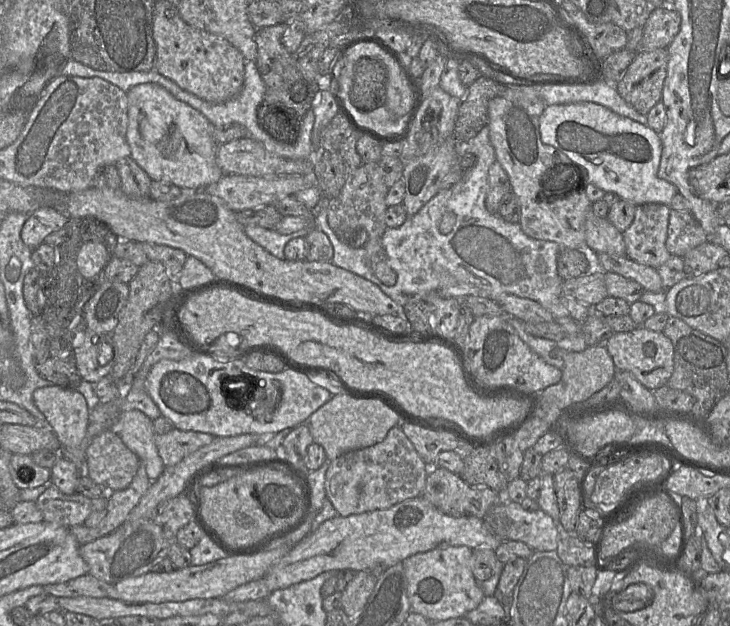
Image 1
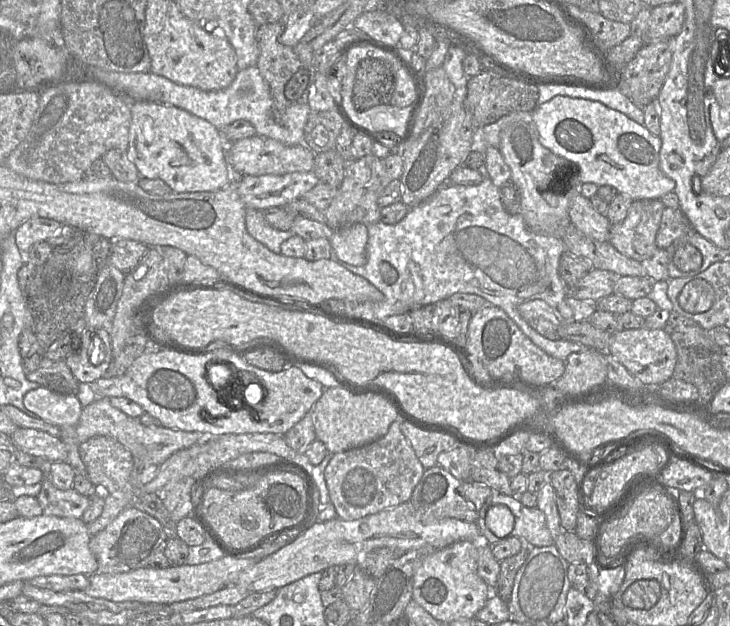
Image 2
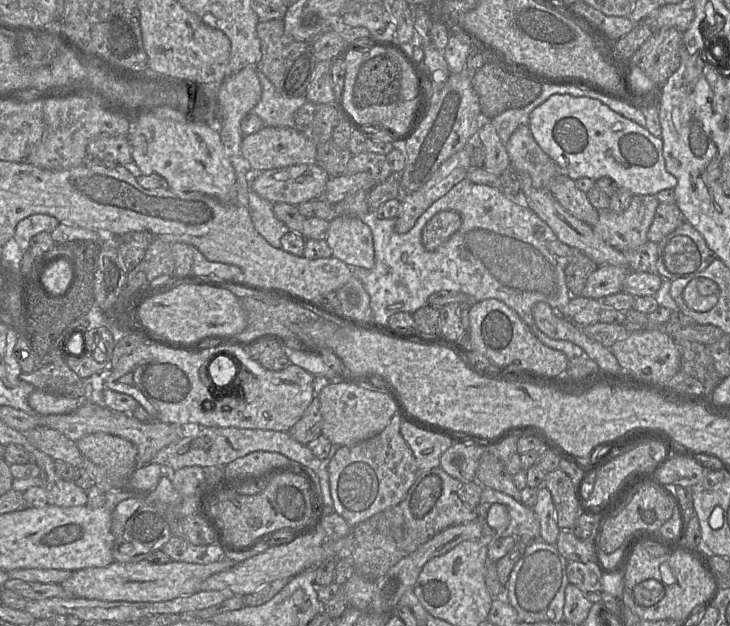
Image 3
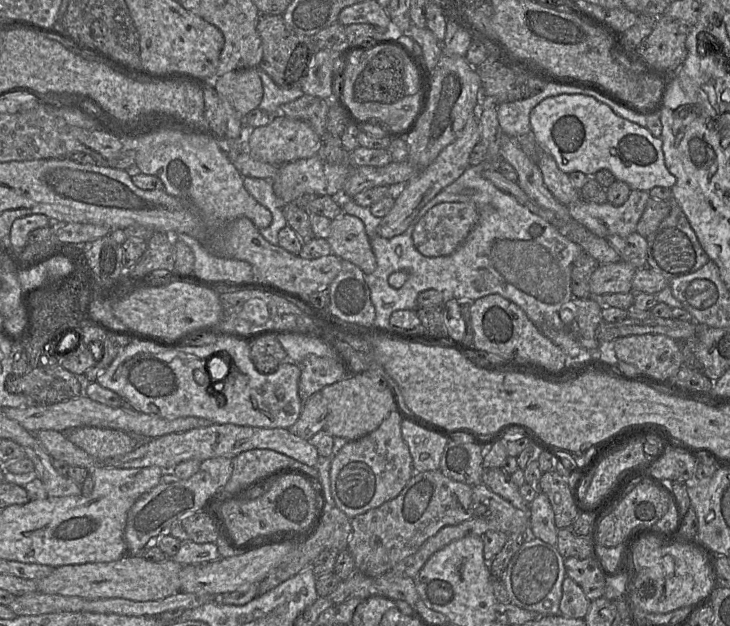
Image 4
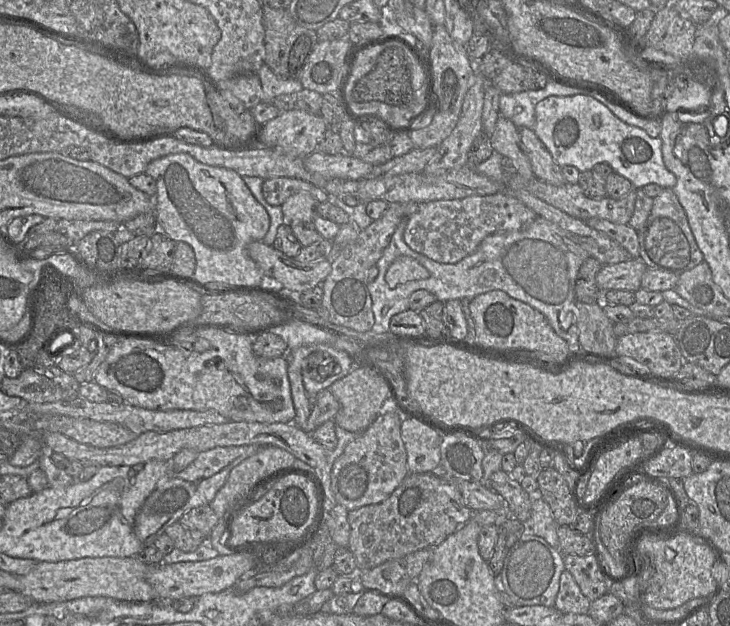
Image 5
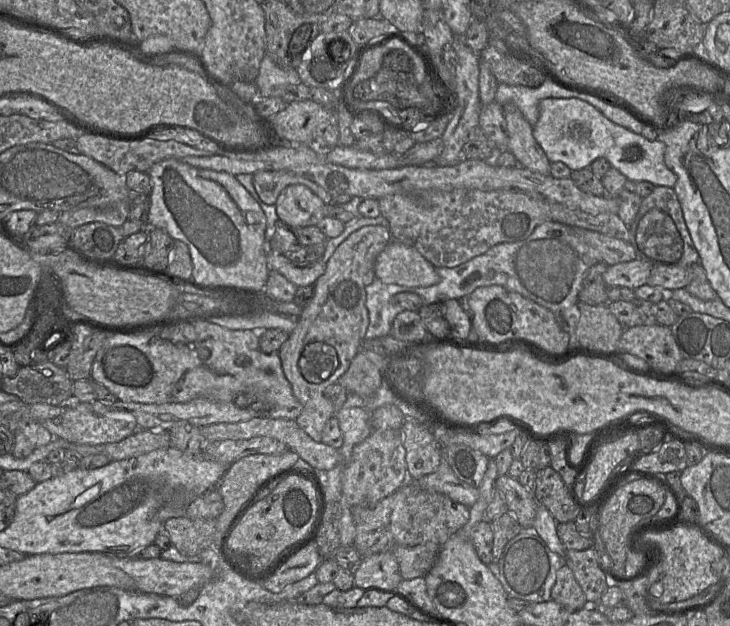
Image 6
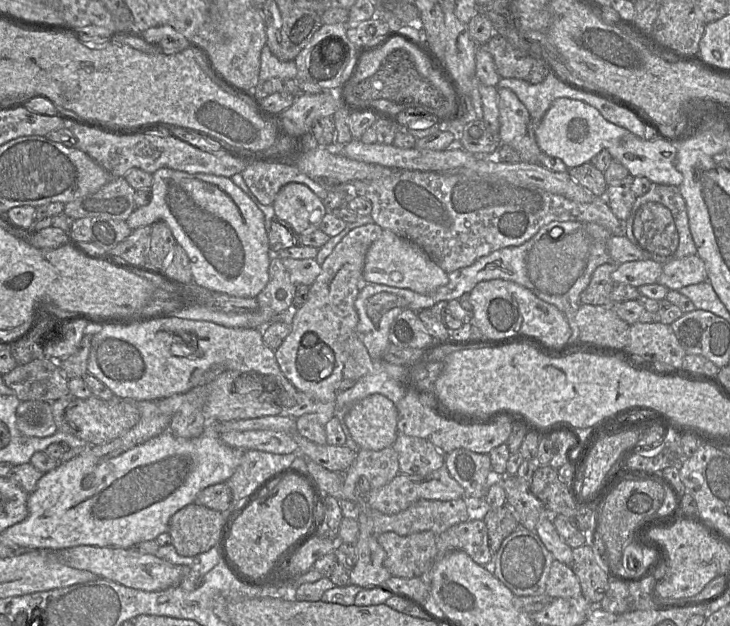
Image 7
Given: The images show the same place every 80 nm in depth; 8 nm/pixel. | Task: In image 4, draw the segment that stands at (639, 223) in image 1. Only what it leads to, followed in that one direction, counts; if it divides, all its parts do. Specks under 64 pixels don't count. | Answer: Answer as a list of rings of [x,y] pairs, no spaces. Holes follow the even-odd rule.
[[[631,190],[627,201],[618,207],[609,202],[596,204],[580,199],[566,205],[573,219],[598,237],[628,236],[636,232],[637,224],[650,199],[649,192]]]

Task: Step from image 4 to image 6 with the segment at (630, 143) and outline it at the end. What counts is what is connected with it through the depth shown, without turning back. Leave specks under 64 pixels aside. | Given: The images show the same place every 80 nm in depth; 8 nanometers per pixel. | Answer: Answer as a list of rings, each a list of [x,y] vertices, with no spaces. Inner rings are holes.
[[[545,98],[539,103],[539,119],[533,135],[549,161],[563,162],[572,171],[580,170],[598,158],[606,158],[634,182],[648,181],[655,186],[674,187],[676,174],[665,164],[666,145],[661,140],[650,141],[642,135],[615,124],[593,105],[578,98]]]

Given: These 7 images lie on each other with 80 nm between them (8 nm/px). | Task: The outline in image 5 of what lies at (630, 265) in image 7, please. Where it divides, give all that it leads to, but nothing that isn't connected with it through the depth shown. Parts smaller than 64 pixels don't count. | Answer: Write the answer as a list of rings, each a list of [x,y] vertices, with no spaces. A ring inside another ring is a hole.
[[[641,259],[603,265],[596,275],[596,284],[600,291],[636,292],[641,288],[641,279],[647,269],[648,267]]]

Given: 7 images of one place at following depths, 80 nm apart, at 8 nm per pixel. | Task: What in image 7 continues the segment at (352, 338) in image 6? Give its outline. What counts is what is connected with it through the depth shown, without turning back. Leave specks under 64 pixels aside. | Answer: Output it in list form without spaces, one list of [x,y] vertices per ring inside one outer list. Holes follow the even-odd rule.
[[[376,223],[365,224],[349,231],[321,265],[321,273],[311,285],[307,301],[292,310],[292,329],[275,356],[284,376],[294,387],[317,399],[317,412],[296,418],[299,433],[308,440],[326,445],[327,422],[336,416],[335,384],[343,379],[344,342],[356,334],[359,316],[355,301],[363,288],[366,254],[383,229]]]

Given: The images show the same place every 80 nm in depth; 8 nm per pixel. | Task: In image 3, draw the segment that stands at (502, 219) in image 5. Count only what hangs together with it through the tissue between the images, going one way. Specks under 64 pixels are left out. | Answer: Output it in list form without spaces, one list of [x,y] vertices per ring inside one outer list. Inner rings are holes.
[[[446,210],[437,213],[424,226],[421,241],[427,251],[436,250],[461,226],[459,212]]]

